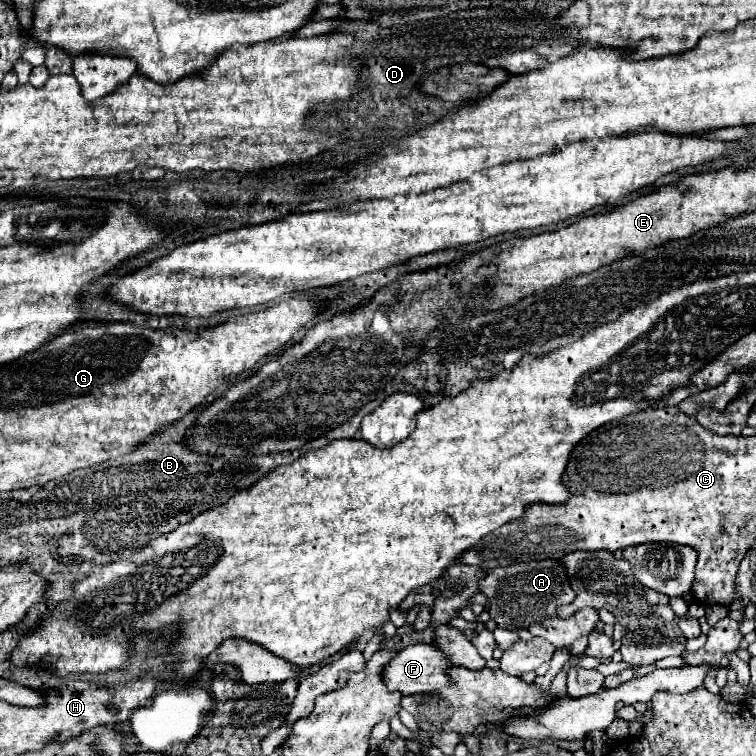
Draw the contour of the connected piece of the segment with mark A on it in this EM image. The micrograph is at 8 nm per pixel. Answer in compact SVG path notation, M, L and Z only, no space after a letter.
M556 560L526 562L526 564L514 564L514 566L490 570L486 572L486 578L480 582L480 588L488 596L490 600L488 612L498 622L500 628L506 628L508 622L516 630L528 628L536 620L556 616L556 608L560 604L570 604L574 600L566 572Z

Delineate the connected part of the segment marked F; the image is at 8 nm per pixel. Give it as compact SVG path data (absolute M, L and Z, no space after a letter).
M412 644L396 652L396 656L384 666L382 680L390 692L402 692L408 694L420 694L420 692L436 692L450 684L446 676L446 668L450 668L450 662L444 652L440 652L432 644Z

